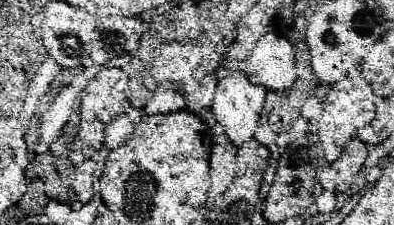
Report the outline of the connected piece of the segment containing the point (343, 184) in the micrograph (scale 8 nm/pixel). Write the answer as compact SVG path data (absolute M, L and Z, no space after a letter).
M351 138L341 158L327 164L319 174L319 186L331 194L345 192L357 178L361 164L365 162L365 144L359 138Z

